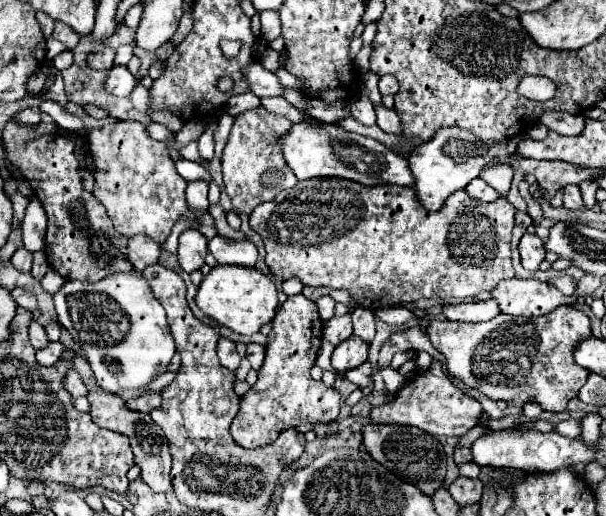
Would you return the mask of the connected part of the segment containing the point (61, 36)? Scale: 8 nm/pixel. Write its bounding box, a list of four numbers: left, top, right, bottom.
[53,22,81,48]

